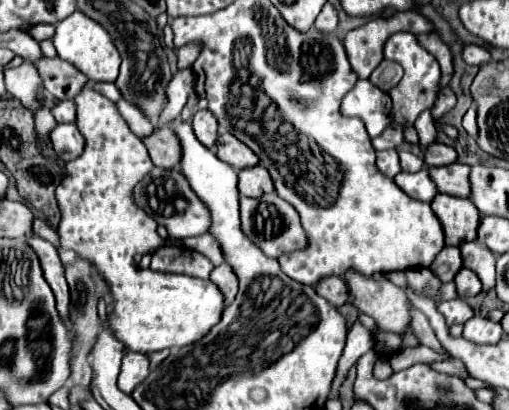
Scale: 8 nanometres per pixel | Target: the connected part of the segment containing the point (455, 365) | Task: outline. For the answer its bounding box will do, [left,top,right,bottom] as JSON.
[429,359,469,377]

